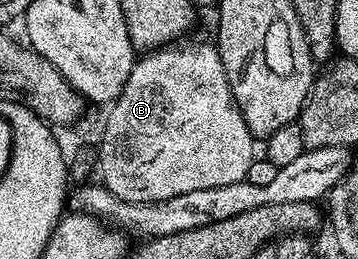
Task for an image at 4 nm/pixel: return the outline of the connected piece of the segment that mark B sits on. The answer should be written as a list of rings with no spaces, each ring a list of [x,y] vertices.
[[[182,40],[155,49],[144,54],[142,59],[134,60],[133,70],[123,87],[123,91],[117,96],[111,108],[108,110],[109,118],[105,121],[105,130],[101,133],[101,177],[106,189],[112,191],[119,199],[132,201],[133,203],[147,203],[148,201],[166,201],[175,199],[175,195],[187,195],[187,191],[200,191],[202,187],[227,187],[227,183],[239,183],[245,180],[247,171],[255,159],[253,144],[255,138],[253,132],[247,127],[239,107],[233,101],[231,87],[227,83],[227,75],[223,71],[223,63],[217,54],[216,44],[205,41]]]

